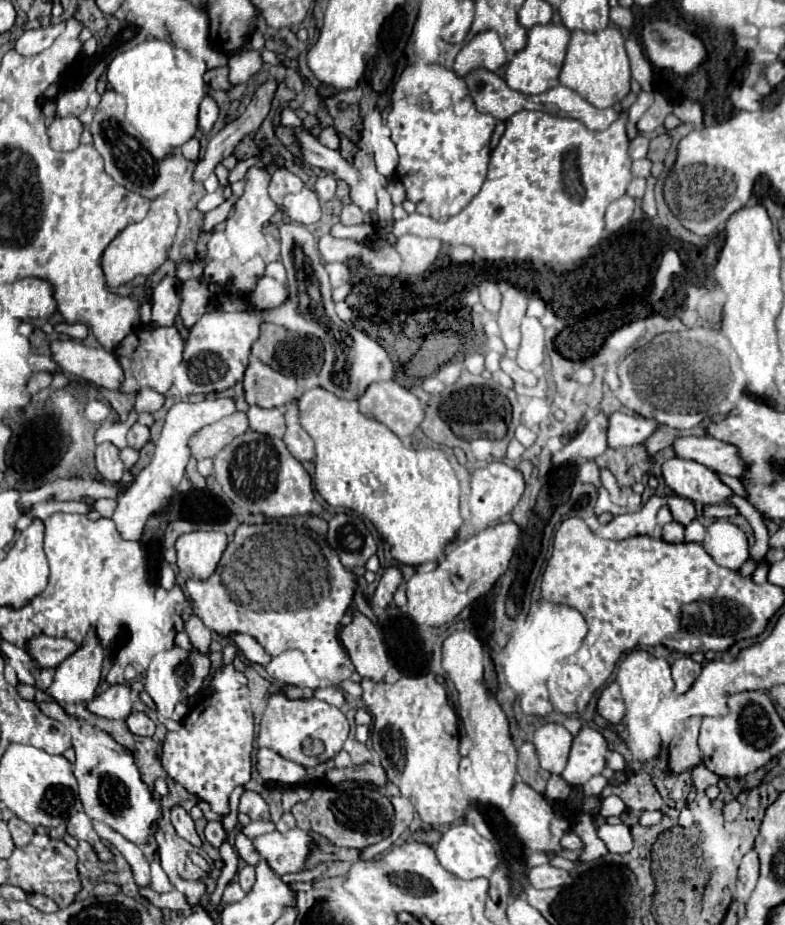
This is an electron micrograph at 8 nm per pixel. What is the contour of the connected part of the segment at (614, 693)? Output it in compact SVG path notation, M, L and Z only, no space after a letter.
M612 681L600 693L600 697L598 697L598 713L610 723L620 723L622 721L622 717L626 713L626 707L624 707L624 701L620 699L620 687L618 687L616 681Z

